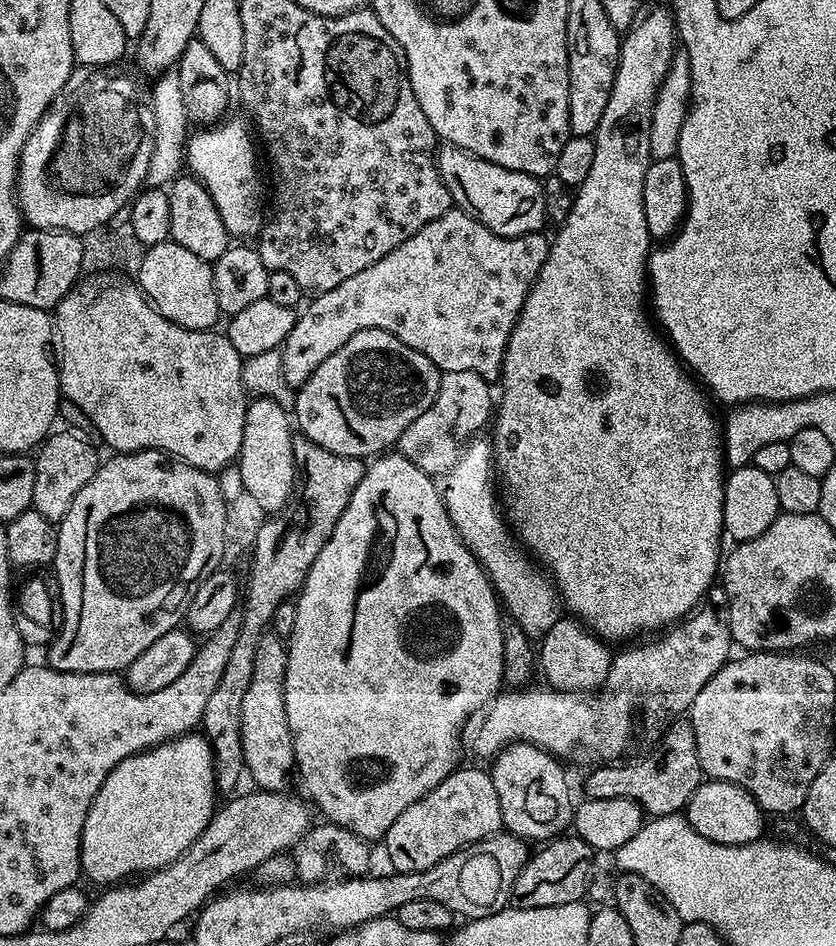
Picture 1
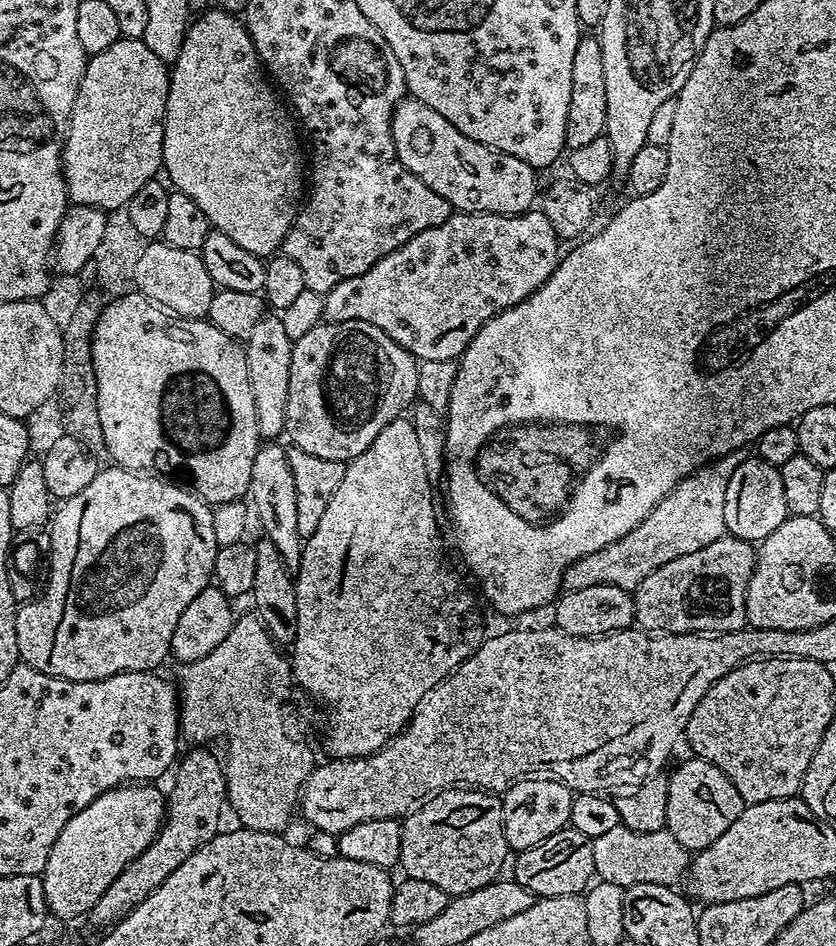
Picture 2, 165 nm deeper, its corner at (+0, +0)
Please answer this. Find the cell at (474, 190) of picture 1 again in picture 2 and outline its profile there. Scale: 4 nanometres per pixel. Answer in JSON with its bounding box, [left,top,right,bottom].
[392,98,537,216]

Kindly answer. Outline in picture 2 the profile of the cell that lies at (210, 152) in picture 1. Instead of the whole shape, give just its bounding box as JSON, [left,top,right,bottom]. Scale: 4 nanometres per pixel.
[162,10,306,258]

